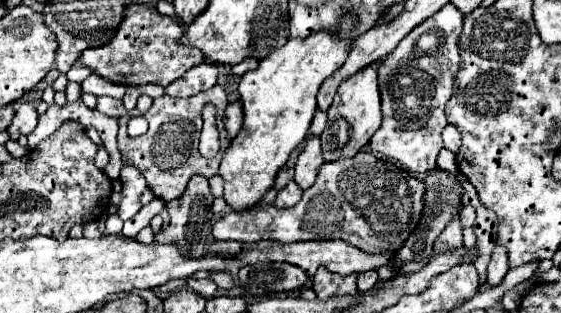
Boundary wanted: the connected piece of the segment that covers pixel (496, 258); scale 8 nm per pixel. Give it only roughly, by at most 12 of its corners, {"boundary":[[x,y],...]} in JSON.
{"boundary":[[495,247],[489,261],[487,283],[499,285],[509,271],[505,249]]}

